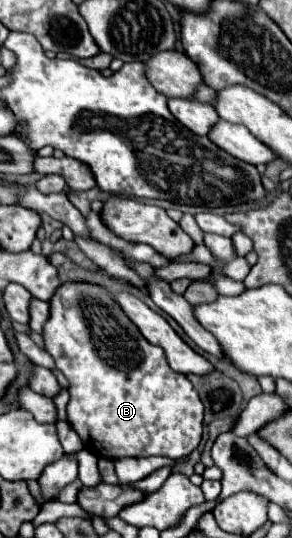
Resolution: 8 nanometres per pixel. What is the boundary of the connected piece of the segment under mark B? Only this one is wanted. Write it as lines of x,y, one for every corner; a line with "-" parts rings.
69,282
69,284
59,286
59,290
55,292
55,298
49,304
51,304
51,318
45,322
45,348
55,358
57,368
71,382
71,388
69,388
71,400
69,400
69,406
67,406
67,416
69,416
69,426
83,438
83,444
91,452
99,454
101,458
109,458
109,460
117,460
117,458
125,458
125,456
135,456
135,458
165,456
165,458
171,458
171,460
179,460
179,458
191,454
199,446
201,434
203,434
203,404
199,400
199,394
195,394
195,388
191,386
187,376
175,374
175,370
171,370
171,366
167,366
167,360
163,358
163,350
159,350
159,346
151,346
139,334
135,324
123,314
123,310
119,310
119,306
111,298
111,294
105,288
95,286
95,284

